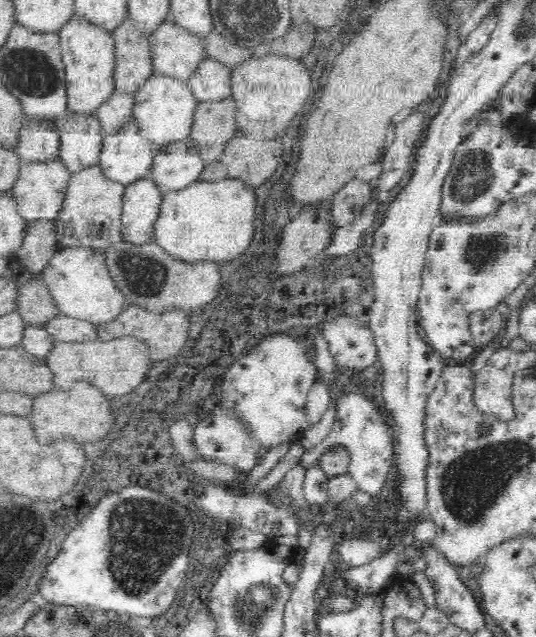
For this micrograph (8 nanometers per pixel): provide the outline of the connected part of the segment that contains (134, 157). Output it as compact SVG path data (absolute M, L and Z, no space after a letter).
M134 120L116 132L103 135L97 165L111 181L124 186L150 175L156 147L138 129Z

